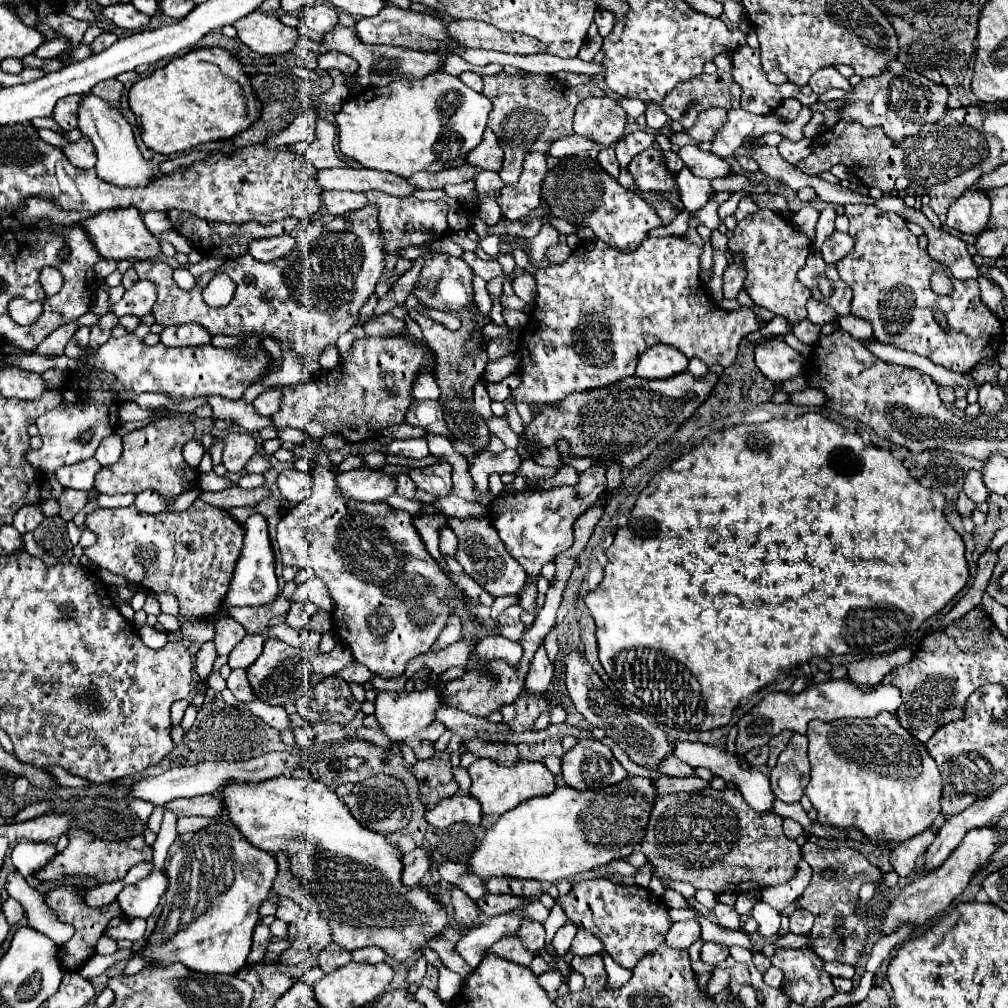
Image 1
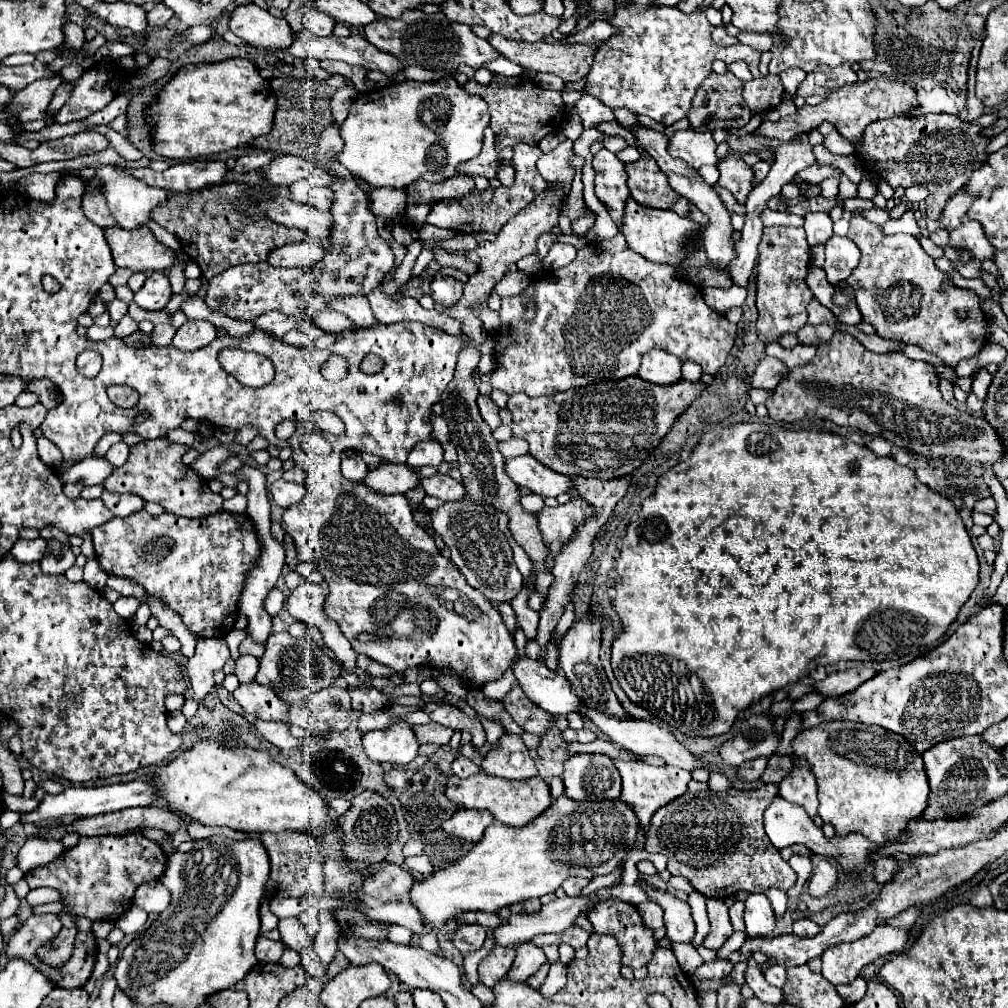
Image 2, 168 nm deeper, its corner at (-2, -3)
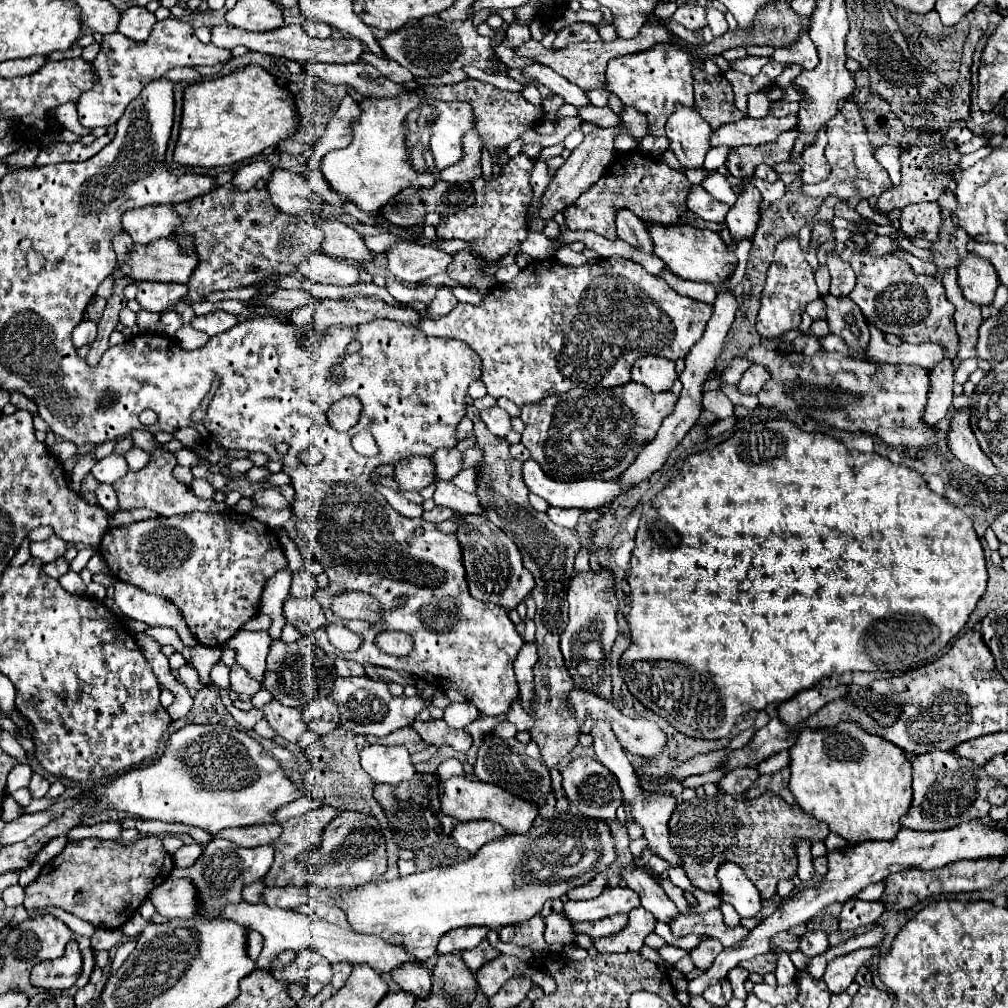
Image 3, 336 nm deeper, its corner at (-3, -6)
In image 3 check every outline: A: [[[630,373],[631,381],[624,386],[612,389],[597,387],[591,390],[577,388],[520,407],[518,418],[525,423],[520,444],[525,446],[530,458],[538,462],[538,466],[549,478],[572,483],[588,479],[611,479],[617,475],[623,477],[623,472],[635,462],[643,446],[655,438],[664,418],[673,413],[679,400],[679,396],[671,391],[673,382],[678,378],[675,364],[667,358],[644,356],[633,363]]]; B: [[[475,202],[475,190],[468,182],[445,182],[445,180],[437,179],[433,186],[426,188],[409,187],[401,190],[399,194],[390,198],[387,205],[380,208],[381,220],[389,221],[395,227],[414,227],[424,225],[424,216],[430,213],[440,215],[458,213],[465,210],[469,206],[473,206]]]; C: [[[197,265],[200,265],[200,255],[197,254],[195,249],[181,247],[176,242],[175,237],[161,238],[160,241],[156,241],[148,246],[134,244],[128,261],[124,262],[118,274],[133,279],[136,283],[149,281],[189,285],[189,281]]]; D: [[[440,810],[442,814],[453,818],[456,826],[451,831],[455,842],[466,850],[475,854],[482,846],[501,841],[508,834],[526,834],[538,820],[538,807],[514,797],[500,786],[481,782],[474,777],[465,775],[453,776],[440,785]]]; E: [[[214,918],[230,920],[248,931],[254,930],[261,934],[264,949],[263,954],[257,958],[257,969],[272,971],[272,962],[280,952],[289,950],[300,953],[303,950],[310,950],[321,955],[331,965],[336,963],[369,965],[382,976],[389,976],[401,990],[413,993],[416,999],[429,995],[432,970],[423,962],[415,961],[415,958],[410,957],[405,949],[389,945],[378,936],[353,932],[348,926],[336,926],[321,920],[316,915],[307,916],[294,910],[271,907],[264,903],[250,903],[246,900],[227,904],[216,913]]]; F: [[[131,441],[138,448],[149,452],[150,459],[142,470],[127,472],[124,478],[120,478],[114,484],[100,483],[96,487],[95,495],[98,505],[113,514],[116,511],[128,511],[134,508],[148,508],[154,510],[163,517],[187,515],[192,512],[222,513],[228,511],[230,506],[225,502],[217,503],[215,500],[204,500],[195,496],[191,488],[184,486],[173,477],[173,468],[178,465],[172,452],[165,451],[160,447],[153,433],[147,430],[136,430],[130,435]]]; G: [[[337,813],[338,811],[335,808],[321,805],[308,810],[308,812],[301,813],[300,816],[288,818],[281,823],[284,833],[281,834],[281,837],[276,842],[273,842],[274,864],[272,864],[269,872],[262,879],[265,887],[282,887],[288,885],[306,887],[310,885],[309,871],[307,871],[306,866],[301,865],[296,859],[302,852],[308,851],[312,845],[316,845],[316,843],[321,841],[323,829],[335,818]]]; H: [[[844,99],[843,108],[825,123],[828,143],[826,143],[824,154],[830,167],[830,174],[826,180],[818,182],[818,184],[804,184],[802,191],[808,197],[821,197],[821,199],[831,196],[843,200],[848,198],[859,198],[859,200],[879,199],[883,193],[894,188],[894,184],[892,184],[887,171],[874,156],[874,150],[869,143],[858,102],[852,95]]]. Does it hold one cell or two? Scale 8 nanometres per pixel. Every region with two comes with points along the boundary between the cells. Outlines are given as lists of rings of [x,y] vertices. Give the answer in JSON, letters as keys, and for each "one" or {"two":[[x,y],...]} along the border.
{"A":{"two":[[631,381],[645,385],[655,392],[670,390]]},"B":"one","C":"one","D":{"two":[[456,823],[489,820],[499,824],[508,833]]},"E":{"two":[[414,961],[402,962],[389,975]]},"F":{"two":[[112,484],[116,497],[118,510]]},"G":"one","H":"one"}

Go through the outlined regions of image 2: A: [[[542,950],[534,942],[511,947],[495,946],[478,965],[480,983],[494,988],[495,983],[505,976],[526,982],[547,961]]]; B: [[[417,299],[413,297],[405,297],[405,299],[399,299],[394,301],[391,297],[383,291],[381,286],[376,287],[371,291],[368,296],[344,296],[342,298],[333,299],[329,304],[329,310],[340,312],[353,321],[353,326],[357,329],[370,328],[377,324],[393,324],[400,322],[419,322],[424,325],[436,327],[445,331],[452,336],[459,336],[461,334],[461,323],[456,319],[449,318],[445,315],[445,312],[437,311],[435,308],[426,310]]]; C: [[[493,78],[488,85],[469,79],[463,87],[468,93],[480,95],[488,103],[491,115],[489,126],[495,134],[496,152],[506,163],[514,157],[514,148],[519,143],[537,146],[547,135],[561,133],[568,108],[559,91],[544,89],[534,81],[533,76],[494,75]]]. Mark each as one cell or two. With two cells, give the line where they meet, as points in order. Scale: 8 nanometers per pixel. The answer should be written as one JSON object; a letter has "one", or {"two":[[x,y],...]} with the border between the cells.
{"A":{"two":[[515,946],[513,961],[506,975]]},"B":{"two":[[367,296],[371,311],[378,323]]},"C":"one"}

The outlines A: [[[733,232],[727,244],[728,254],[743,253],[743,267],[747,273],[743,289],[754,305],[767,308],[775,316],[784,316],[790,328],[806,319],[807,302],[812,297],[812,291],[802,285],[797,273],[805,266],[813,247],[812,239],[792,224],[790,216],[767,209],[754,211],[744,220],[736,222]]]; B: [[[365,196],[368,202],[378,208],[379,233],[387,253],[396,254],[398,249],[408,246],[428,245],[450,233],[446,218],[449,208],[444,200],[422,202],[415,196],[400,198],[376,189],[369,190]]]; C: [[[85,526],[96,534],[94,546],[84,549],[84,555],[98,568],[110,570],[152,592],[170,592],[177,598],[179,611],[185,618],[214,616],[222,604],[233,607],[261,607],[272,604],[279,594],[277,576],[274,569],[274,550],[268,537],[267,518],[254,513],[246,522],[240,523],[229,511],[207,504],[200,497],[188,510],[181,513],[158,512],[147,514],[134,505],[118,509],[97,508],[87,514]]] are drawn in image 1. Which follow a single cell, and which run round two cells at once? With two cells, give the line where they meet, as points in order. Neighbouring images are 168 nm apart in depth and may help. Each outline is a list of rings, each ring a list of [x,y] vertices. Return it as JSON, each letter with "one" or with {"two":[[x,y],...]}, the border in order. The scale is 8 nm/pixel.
{"A":"one","B":"one","C":{"two":[[243,523],[244,537],[239,556],[233,567],[227,592],[224,596],[225,602]]}}

